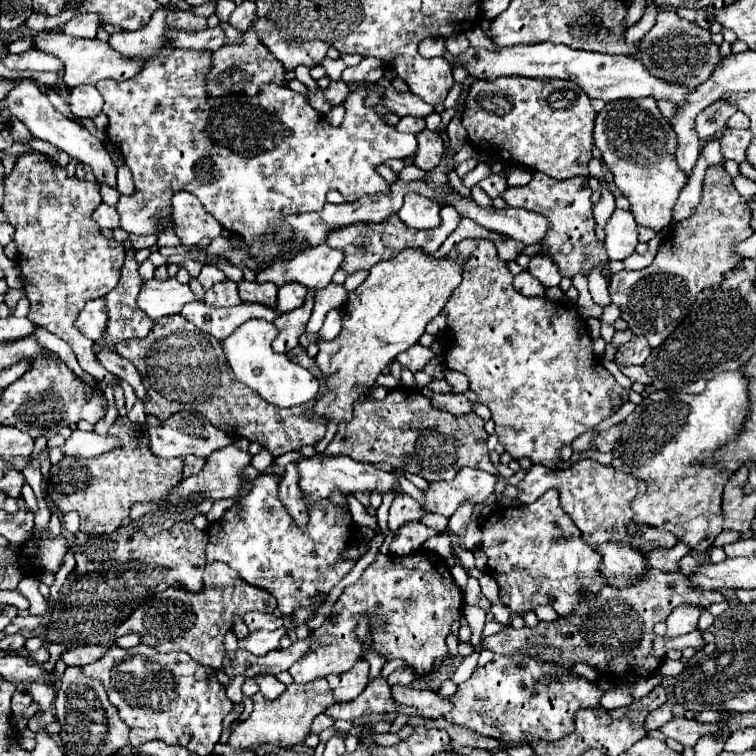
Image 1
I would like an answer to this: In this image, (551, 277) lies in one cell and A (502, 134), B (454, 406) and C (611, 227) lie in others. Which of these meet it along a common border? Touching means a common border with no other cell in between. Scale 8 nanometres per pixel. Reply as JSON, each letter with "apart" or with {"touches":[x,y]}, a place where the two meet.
{"A":"apart","B":"apart","C":"apart"}

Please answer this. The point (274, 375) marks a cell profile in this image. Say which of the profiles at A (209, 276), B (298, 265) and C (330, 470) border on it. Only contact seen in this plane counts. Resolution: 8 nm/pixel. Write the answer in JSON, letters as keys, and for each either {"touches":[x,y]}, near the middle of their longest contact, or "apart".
{"A":"apart","B":"apart","C":"apart"}

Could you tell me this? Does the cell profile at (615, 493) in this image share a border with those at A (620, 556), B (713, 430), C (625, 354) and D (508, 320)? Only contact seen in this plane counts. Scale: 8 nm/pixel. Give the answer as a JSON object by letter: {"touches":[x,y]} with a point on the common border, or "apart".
{"A":{"touches":[620,543]},"B":{"touches":[636,496]},"C":"apart","D":{"touches":[545,465]}}

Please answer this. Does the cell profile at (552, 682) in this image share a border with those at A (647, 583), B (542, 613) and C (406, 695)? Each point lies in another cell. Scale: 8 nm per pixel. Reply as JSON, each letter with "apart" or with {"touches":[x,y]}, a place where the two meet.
{"A":{"touches":[527,656]},"B":"apart","C":{"touches":[451,707]}}

